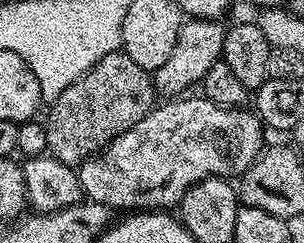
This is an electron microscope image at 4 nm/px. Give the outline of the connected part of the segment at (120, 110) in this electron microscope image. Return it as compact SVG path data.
M121 49L106 54L100 57L100 61L96 61L96 65L92 65L92 69L88 69L86 75L68 85L68 89L64 89L64 93L60 93L60 97L56 97L49 104L50 116L45 116L44 119L49 154L61 163L77 168L84 160L97 155L99 151L113 143L116 137L132 129L148 112L154 110L155 106L156 92L151 72L136 65L136 61L132 61L132 57L128 57Z

